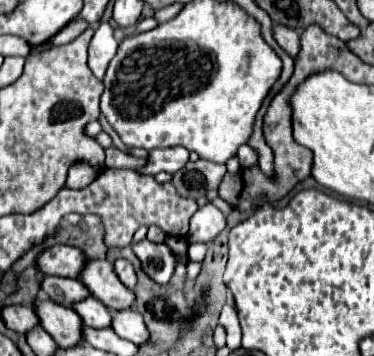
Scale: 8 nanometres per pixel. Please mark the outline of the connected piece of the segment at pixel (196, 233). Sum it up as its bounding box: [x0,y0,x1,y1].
[189,201,225,243]

